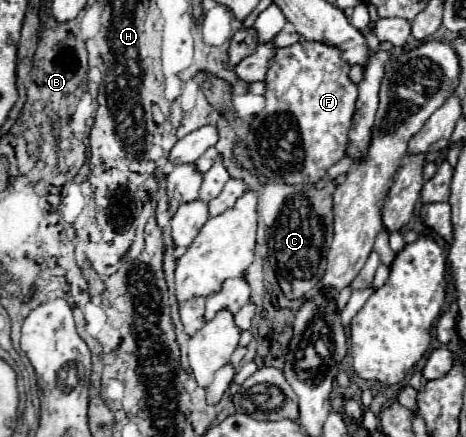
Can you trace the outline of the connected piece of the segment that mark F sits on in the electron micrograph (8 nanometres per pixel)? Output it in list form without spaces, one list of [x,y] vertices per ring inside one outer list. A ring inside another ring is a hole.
[[[299,41],[295,45],[277,49],[277,55],[271,61],[265,79],[267,105],[251,121],[249,131],[251,157],[255,161],[255,169],[259,171],[259,175],[263,175],[265,179],[281,179],[285,183],[317,181],[325,177],[329,167],[343,157],[357,101],[357,85],[351,81],[349,69],[351,65],[341,57],[341,49],[327,43]]]

